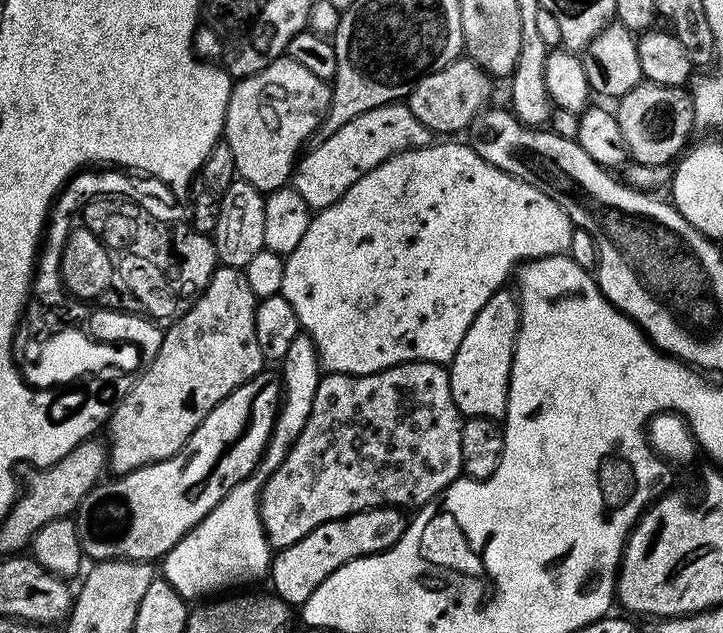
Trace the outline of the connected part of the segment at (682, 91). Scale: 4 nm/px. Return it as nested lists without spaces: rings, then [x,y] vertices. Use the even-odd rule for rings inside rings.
[[[644,80],[634,90],[619,97],[615,127],[622,130],[622,138],[628,147],[628,155],[637,165],[658,168],[673,163],[685,151],[684,143],[694,132],[696,111],[692,105],[692,93],[687,87],[662,86]]]

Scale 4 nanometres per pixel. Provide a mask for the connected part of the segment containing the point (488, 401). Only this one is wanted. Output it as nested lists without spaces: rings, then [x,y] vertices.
[[[500,287],[475,315],[452,363],[447,365],[450,394],[454,394],[454,406],[458,406],[461,417],[503,421],[508,412],[508,383],[519,333],[520,302],[517,293],[511,287]]]

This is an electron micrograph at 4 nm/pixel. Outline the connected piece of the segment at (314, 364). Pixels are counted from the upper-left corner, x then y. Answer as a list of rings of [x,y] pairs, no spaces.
[[[307,334],[296,336],[294,342],[290,342],[290,350],[286,350],[282,367],[280,411],[276,414],[264,453],[260,455],[260,465],[251,476],[238,482],[238,486],[234,486],[230,494],[226,494],[226,498],[222,498],[222,502],[218,502],[218,506],[214,506],[214,510],[202,518],[202,522],[195,524],[162,557],[163,579],[168,580],[170,586],[174,586],[174,590],[178,590],[178,594],[189,602],[199,601],[221,590],[235,589],[232,588],[235,584],[251,585],[248,584],[251,580],[269,575],[270,545],[260,521],[260,492],[268,478],[276,473],[278,466],[282,466],[286,454],[290,454],[294,442],[298,442],[298,434],[302,434],[306,418],[310,418],[310,406],[314,406],[314,394],[322,379],[320,356],[316,353],[315,342]]]

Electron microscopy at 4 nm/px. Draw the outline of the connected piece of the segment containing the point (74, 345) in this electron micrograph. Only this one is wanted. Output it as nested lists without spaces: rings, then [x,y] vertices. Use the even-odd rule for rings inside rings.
[[[65,327],[63,331],[52,334],[44,344],[39,345],[38,360],[28,364],[23,370],[27,383],[32,387],[51,389],[53,386],[64,386],[69,382],[79,381],[76,379],[86,375],[87,372],[100,372],[103,368],[117,368],[120,372],[135,373],[141,367],[140,351],[134,345],[104,343],[96,340],[87,331],[79,332],[72,327]],[[67,380],[72,381],[67,382]]]

